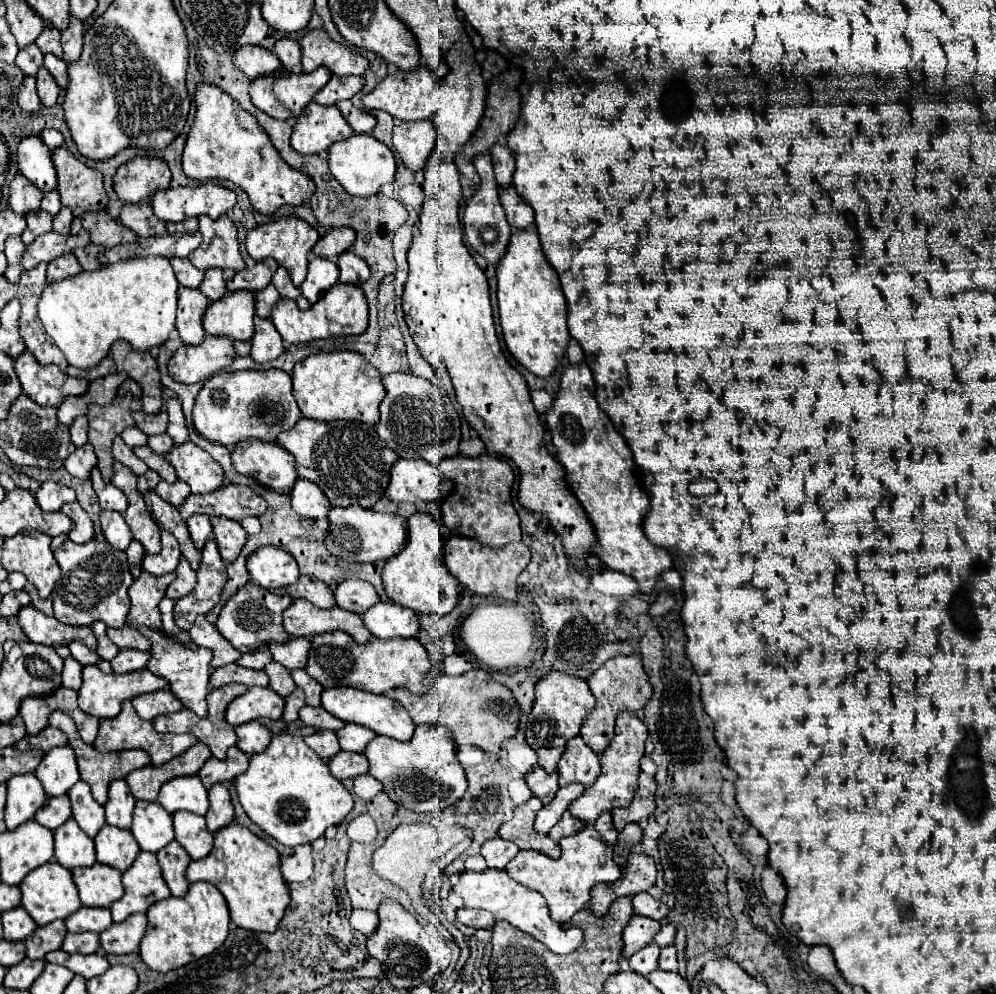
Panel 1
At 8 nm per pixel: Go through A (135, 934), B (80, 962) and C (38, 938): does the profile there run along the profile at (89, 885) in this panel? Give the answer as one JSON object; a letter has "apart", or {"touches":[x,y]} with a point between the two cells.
{"A":"apart","B":"apart","C":"apart"}

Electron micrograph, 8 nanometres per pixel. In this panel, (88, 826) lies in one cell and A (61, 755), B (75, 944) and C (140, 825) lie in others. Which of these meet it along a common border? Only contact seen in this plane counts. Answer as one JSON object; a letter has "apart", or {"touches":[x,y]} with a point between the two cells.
{"A":{"touches":[72,786]},"B":"apart","C":"apart"}

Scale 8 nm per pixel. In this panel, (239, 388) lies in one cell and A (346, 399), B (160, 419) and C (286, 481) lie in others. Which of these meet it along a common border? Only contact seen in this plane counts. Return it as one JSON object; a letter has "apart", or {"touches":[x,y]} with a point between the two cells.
{"A":{"touches":[294,395]},"B":"apart","C":{"touches":[254,438]}}

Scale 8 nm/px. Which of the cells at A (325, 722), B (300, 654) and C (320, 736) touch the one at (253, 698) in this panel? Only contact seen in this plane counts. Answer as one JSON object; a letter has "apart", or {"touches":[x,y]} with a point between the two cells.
{"A":"apart","B":"apart","C":"apart"}

